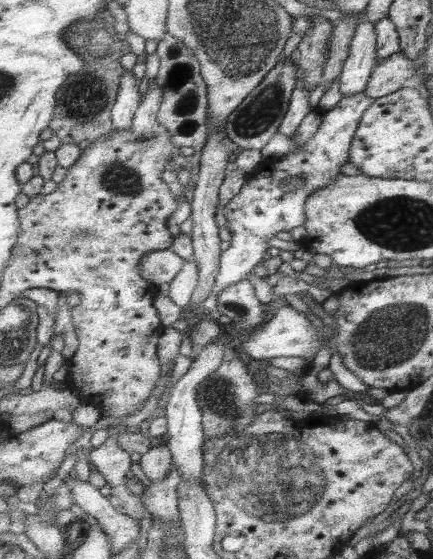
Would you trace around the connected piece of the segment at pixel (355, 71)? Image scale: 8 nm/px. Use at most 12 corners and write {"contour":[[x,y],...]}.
{"contour":[[360,19],[340,76],[344,95],[365,92],[378,63],[376,25]]}

